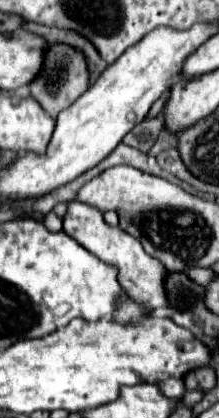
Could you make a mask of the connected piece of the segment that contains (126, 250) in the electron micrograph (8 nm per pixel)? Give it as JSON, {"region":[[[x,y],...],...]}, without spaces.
{"region":[[[71,200],[67,202],[67,214],[63,216],[63,230],[75,238],[83,248],[87,248],[91,254],[95,254],[99,260],[103,260],[105,264],[111,264],[119,270],[117,280],[121,284],[121,288],[133,296],[133,300],[139,300],[141,304],[145,304],[145,308],[155,310],[159,306],[167,306],[165,300],[165,288],[163,288],[163,278],[165,278],[165,266],[159,264],[159,260],[155,260],[153,256],[149,256],[141,242],[133,236],[129,236],[125,230],[121,228],[113,228],[105,222],[103,212],[99,208],[93,208],[89,204]]]}

